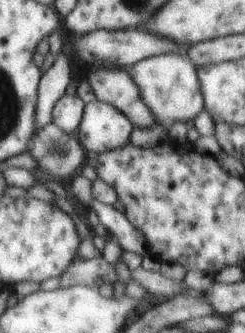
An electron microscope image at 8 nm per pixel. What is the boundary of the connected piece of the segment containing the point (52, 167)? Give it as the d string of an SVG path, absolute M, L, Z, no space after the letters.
M53 122L37 130L28 152L54 178L68 178L90 155L77 134L64 132Z

